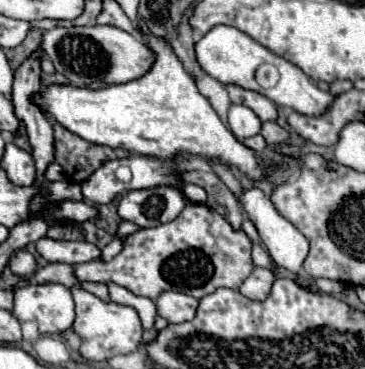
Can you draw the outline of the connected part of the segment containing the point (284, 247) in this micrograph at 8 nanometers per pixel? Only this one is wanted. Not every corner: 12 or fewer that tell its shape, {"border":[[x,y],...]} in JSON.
{"border":[[257,187],[239,203],[271,259],[293,273],[309,243]]}

